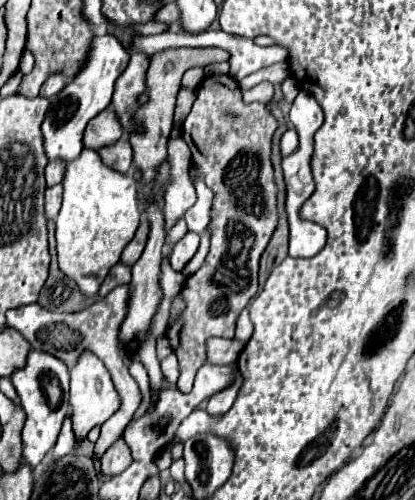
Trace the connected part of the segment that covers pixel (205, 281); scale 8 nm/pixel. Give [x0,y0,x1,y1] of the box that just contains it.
[166,75,278,393]

